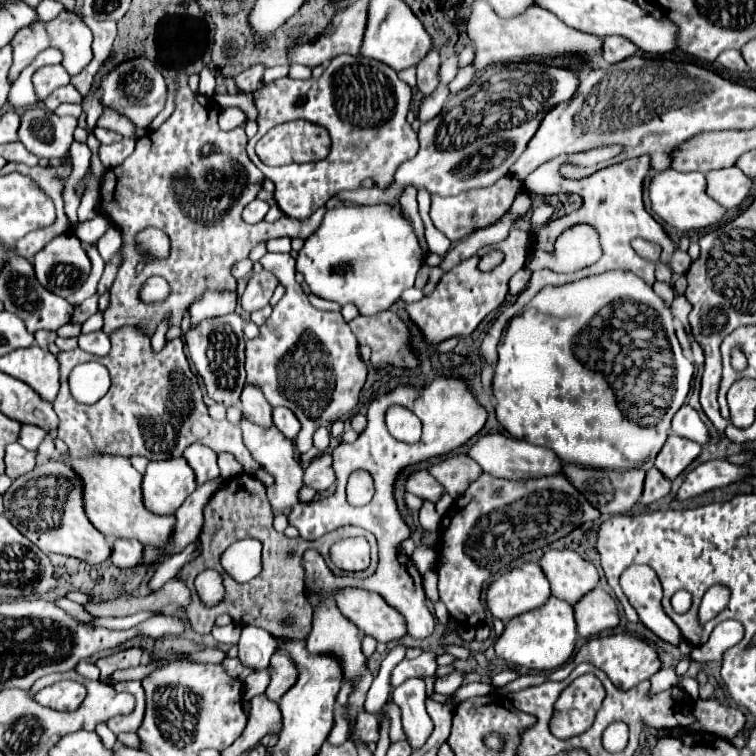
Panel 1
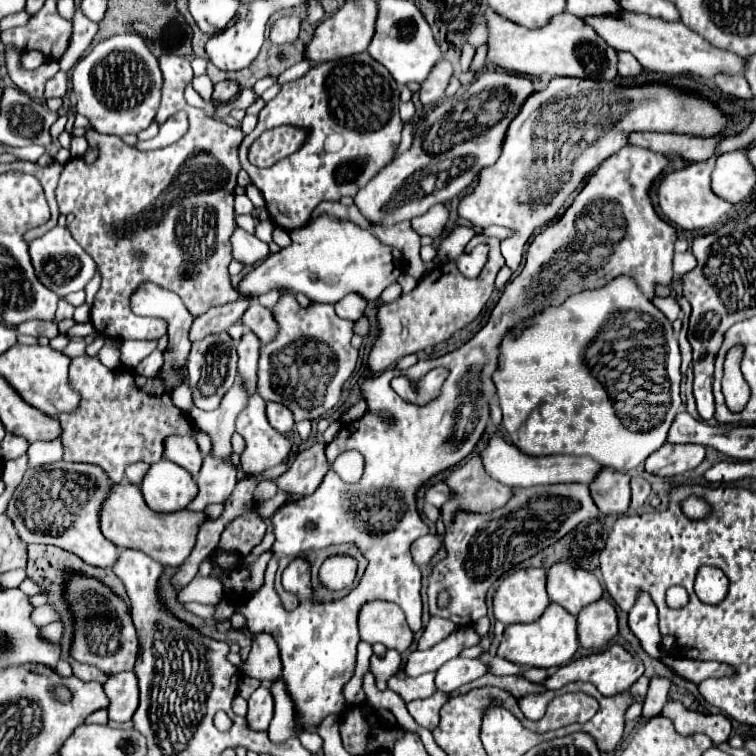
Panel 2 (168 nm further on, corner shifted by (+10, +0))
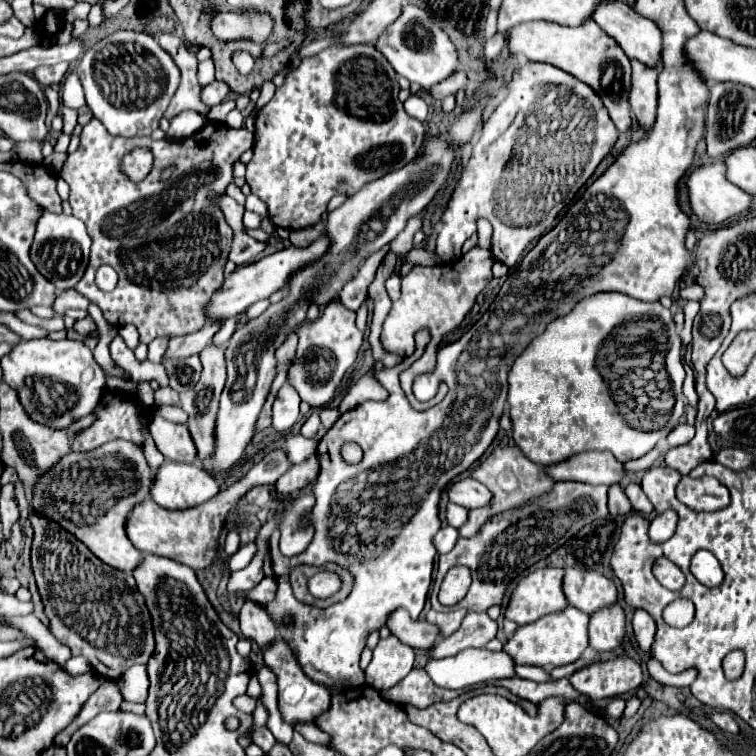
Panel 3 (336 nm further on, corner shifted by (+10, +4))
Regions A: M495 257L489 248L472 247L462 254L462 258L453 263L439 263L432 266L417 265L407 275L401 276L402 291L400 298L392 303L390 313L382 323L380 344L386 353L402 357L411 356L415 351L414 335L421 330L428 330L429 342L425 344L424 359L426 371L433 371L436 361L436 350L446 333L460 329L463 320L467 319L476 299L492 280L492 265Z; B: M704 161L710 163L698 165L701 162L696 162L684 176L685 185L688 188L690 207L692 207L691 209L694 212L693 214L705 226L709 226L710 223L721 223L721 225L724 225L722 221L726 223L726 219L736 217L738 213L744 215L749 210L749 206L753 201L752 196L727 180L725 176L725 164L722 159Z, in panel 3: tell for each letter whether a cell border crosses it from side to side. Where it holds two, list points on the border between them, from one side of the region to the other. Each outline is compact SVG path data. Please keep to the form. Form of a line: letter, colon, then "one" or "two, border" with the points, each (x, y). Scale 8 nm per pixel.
A: one
B: one

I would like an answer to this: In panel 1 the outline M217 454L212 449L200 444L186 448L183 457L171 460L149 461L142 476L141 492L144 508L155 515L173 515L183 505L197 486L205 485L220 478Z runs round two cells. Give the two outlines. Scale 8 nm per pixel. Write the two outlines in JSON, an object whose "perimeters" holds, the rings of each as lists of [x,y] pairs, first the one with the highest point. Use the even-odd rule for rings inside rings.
{"perimeters":[[[[193,444],[186,448],[183,457],[194,472],[197,486],[217,481],[220,478],[217,454],[212,449],[204,445]]],[[[184,457],[149,461],[142,476],[144,508],[155,515],[173,515],[196,490],[193,470]]]]}

